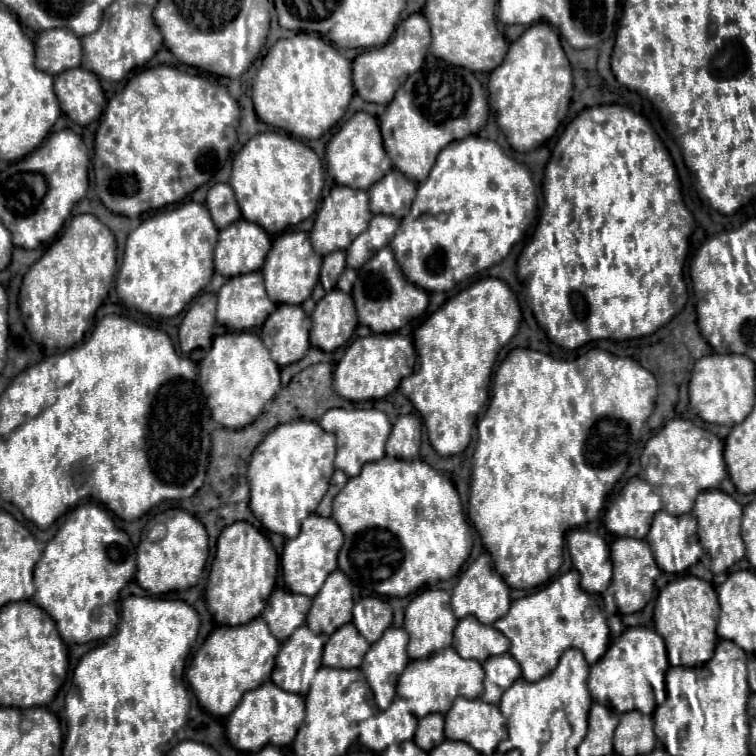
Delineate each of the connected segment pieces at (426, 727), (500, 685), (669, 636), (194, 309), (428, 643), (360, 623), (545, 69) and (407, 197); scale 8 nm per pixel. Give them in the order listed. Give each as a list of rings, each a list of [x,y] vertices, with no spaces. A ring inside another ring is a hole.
[[[428,714],[418,722],[418,730],[414,734],[414,742],[430,752],[438,742],[444,740],[444,716],[442,714]]]
[[[508,652],[500,656],[490,656],[482,666],[486,672],[482,700],[488,704],[498,704],[502,692],[520,678],[520,666]]]
[[[688,574],[668,582],[660,590],[654,610],[654,628],[666,642],[670,666],[694,668],[708,662],[718,642],[716,624],[718,624],[718,596],[710,582]]]
[[[200,294],[188,308],[180,332],[178,342],[182,352],[190,352],[194,348],[206,348],[212,342],[212,326],[216,318],[216,294]]]
[[[424,590],[406,608],[406,620],[404,620],[404,630],[410,634],[408,642],[408,656],[412,660],[416,658],[426,658],[446,646],[452,644],[452,632],[454,626],[458,624],[452,608],[450,608],[450,594],[446,590]]]
[[[378,596],[362,598],[354,606],[352,624],[358,628],[358,632],[372,644],[376,642],[382,632],[392,624],[392,608],[386,600]]]
[[[536,22],[510,44],[504,62],[492,70],[488,90],[490,108],[496,112],[498,128],[506,134],[508,144],[518,152],[530,152],[544,144],[564,120],[572,98],[572,66],[568,94],[568,58],[560,46],[558,34],[548,22]]]
[[[392,168],[386,176],[368,188],[368,196],[372,214],[390,214],[400,220],[410,212],[412,200],[416,196],[416,184],[400,170]]]

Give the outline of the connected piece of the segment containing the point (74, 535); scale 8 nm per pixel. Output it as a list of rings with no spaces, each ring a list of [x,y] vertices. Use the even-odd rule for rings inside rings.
[[[84,502],[68,512],[66,522],[58,530],[58,534],[46,544],[42,560],[34,566],[34,586],[36,594],[32,602],[38,600],[56,622],[58,632],[66,644],[84,644],[90,640],[100,640],[110,636],[118,626],[118,608],[116,602],[120,600],[120,590],[134,578],[136,562],[134,562],[134,546],[124,530],[120,530],[108,510],[96,502]]]

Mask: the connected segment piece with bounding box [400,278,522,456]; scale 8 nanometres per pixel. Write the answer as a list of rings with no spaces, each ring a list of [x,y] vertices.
[[[482,278],[446,300],[414,331],[418,355],[410,378],[400,382],[400,392],[422,414],[430,444],[440,456],[466,450],[478,414],[488,404],[490,376],[498,350],[512,340],[522,320],[519,302],[500,278]]]

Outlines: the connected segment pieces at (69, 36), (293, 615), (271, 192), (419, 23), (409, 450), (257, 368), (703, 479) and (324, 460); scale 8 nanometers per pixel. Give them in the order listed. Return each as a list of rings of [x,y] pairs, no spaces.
[[[50,28],[36,38],[36,66],[48,74],[80,66],[82,44],[80,38],[66,28]]]
[[[282,588],[270,594],[262,618],[266,620],[270,632],[278,638],[278,642],[284,642],[298,626],[304,624],[310,602],[310,598]]]
[[[260,132],[236,152],[230,186],[234,188],[238,206],[246,220],[262,226],[268,234],[280,234],[306,220],[318,208],[324,170],[316,152],[298,138],[280,132]]]
[[[420,12],[410,14],[406,20],[398,24],[390,42],[386,42],[380,48],[364,50],[354,58],[352,78],[356,94],[366,102],[388,104],[390,98],[394,98],[394,90],[398,90],[398,86],[402,86],[402,82],[422,66],[428,52],[428,44],[430,44],[430,26],[426,18]]]
[[[414,414],[398,416],[398,420],[392,426],[390,438],[386,442],[386,456],[394,456],[394,458],[418,456],[420,436],[422,436],[420,422]]]
[[[226,332],[222,336],[216,336],[212,342],[210,352],[200,362],[200,386],[206,396],[206,404],[212,412],[212,418],[224,426],[224,428],[244,428],[256,420],[266,408],[266,404],[276,396],[280,390],[280,368],[272,360],[270,352],[262,344],[262,340],[252,332]]]
[[[684,418],[668,420],[664,428],[646,442],[640,462],[644,480],[650,484],[654,480],[654,492],[662,498],[664,510],[674,516],[690,512],[694,508],[694,498],[702,490],[718,488],[720,482],[728,476],[724,462],[724,442],[714,432]]]
[[[294,420],[276,426],[252,452],[248,464],[250,508],[274,534],[294,538],[306,516],[316,512],[334,472],[336,438],[312,420]]]

